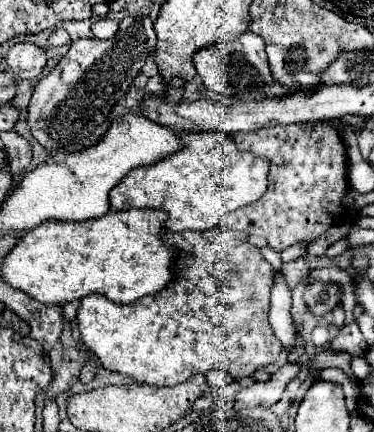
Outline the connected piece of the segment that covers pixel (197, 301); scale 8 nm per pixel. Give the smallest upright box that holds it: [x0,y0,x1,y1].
[77,227,281,387]

